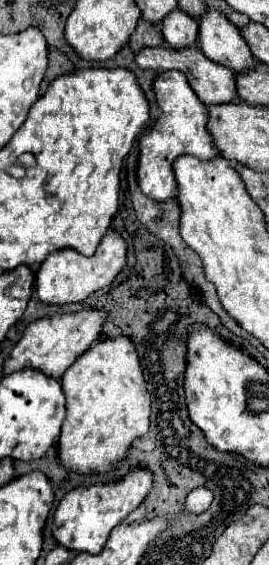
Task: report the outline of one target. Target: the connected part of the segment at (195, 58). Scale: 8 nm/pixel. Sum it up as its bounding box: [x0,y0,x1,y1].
[135,47,237,105]

